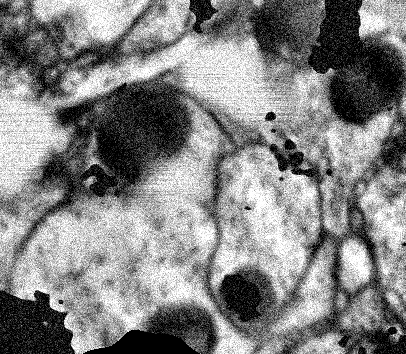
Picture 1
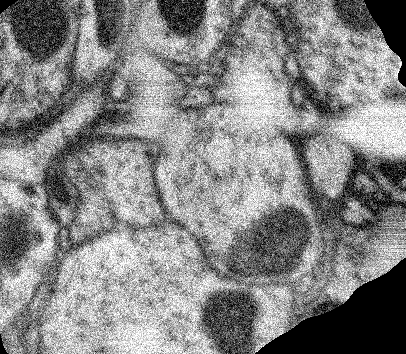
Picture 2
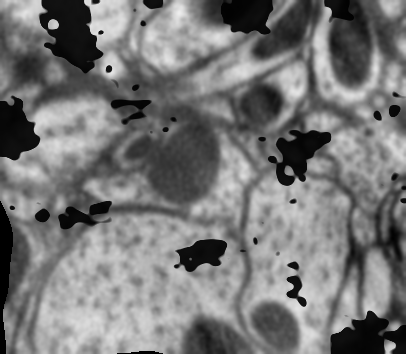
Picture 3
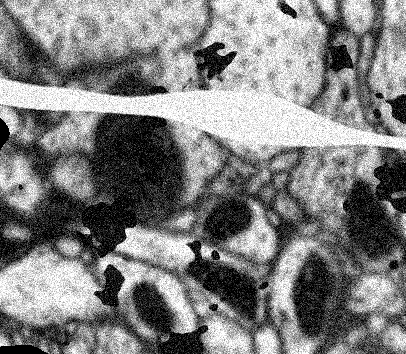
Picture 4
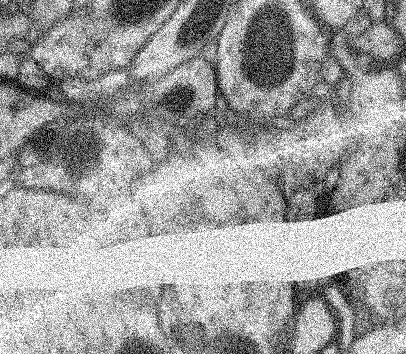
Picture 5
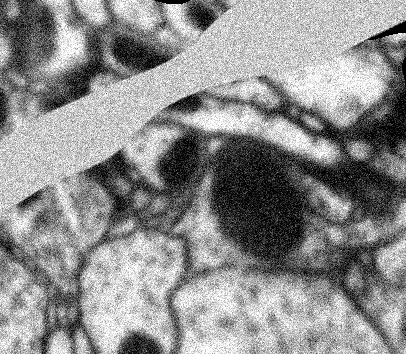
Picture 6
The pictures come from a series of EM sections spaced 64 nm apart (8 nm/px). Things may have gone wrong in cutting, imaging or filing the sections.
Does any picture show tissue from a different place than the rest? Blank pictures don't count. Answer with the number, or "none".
none

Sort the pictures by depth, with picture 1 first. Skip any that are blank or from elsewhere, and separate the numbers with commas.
1, 6, 4, 3, 5, 2

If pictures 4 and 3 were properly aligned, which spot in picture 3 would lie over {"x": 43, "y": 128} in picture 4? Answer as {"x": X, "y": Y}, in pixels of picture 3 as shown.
{"x": 82, "y": 194}

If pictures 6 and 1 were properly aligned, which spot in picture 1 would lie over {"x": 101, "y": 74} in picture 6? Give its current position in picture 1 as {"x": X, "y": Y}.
{"x": 253, "y": 39}

